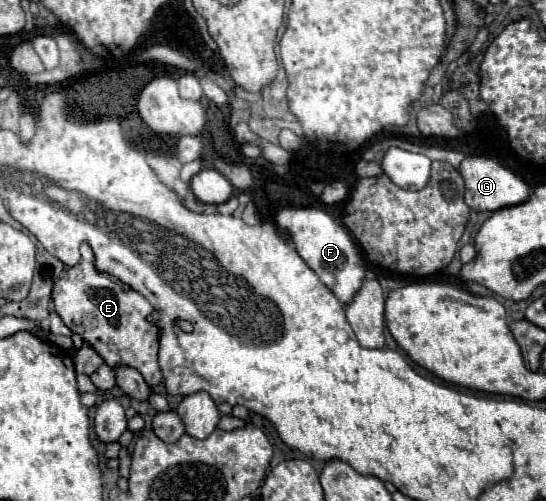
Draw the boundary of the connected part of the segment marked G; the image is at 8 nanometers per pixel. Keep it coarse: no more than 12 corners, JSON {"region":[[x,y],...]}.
{"region":[[483,155],[465,157],[459,173],[465,203],[497,211],[529,197],[529,185]]}

